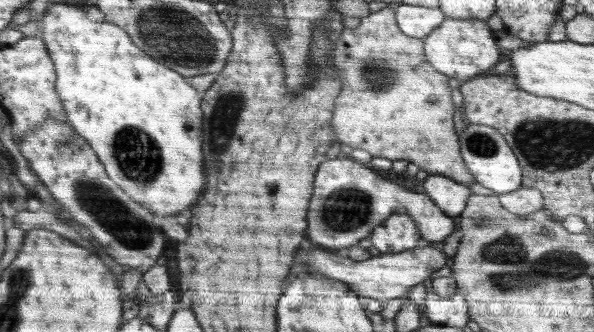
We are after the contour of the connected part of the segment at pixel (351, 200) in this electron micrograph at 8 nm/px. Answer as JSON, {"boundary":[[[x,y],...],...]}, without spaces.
{"boundary":[[[350,157],[334,158],[321,165],[321,173],[317,173],[317,193],[313,193],[313,205],[309,205],[309,240],[317,243],[316,246],[323,249],[329,249],[336,252],[343,247],[352,247],[367,237],[371,236],[373,229],[384,223],[385,219],[389,219],[389,215],[397,212],[397,209],[407,211],[409,217],[413,217],[413,223],[416,230],[420,231],[420,237],[423,243],[443,242],[452,236],[453,219],[443,215],[443,211],[429,199],[427,194],[415,191],[407,191],[407,188],[397,187],[395,183],[389,183],[385,179],[379,177],[379,181],[373,183],[373,171],[357,165],[357,161]]]}

